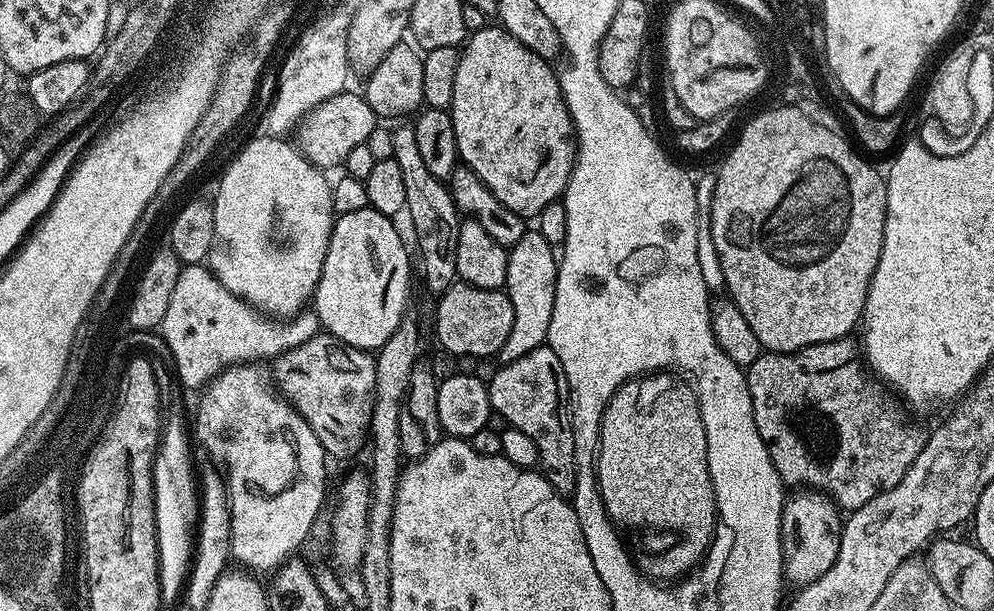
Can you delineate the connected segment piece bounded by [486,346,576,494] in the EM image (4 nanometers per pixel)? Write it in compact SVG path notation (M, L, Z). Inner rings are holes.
M547 346L530 350L522 358L500 364L487 381L491 411L505 416L513 428L522 430L536 444L540 452L543 475L561 494L571 494L576 485L576 447L570 419L570 393L566 370L558 362L558 354Z

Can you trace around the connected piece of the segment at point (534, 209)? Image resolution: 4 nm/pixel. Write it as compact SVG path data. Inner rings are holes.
M485 26L482 30L471 33L466 43L463 45L460 61L458 62L458 74L454 74L454 98L452 99L452 121L454 122L454 134L458 138L458 150L461 161L472 169L474 174L487 186L498 198L498 202L506 205L511 212L516 212L525 218L535 217L550 202L560 200L564 194L564 188L568 184L568 179L572 173L574 163L574 129L572 127L572 115L568 112L568 107L564 101L564 95L560 89L559 75L554 71L553 65L547 60L543 60L538 54L534 54L518 38L511 36L499 26Z

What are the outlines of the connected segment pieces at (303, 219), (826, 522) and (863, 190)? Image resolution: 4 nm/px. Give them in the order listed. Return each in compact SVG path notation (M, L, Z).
M261 135L260 140L252 140L236 157L232 160L232 165L224 172L224 177L220 180L220 189L216 192L214 199L214 222L216 223L216 242L212 252L208 255L207 263L214 273L220 285L226 290L230 290L241 300L247 300L249 304L257 306L259 309L274 314L295 314L305 307L304 304L313 299L316 287L322 274L322 266L326 262L326 250L330 246L330 234L334 223L334 213L332 211L332 184L327 180L325 173L317 168L311 160L305 158L295 147L291 148L284 138Z
M816 492L796 496L784 506L784 545L787 577L803 586L822 578L838 558L842 512L835 500Z
M775 110L772 115L756 120L751 128L747 128L739 148L732 153L732 159L728 164L719 166L724 175L723 179L716 180L716 190L712 199L712 237L716 253L720 258L724 285L726 292L732 295L729 296L731 303L735 304L742 318L750 322L750 330L758 334L761 349L769 352L797 352L806 346L845 339L849 335L848 331L855 324L857 327L861 323L868 297L868 287L878 266L878 258L882 254L884 220L888 217L885 177L881 173L879 176L851 143L848 145L834 129L827 128L824 124L827 123L797 111Z

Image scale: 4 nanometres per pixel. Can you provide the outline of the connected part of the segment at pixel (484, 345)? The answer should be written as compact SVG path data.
M457 282L445 292L439 293L434 333L436 332L437 342L452 356L495 357L500 347L510 338L513 326L514 306L507 291Z

